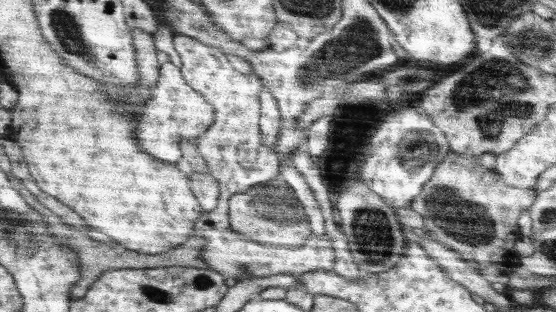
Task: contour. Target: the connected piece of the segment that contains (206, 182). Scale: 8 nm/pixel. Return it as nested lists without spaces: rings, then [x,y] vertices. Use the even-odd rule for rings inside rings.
[[[179,159],[176,163],[179,170],[184,171],[185,175],[189,177],[189,187],[191,193],[199,202],[203,212],[211,212],[217,205],[219,192],[219,184],[213,178],[213,175],[208,171],[193,171],[191,165],[187,163],[187,159]]]

